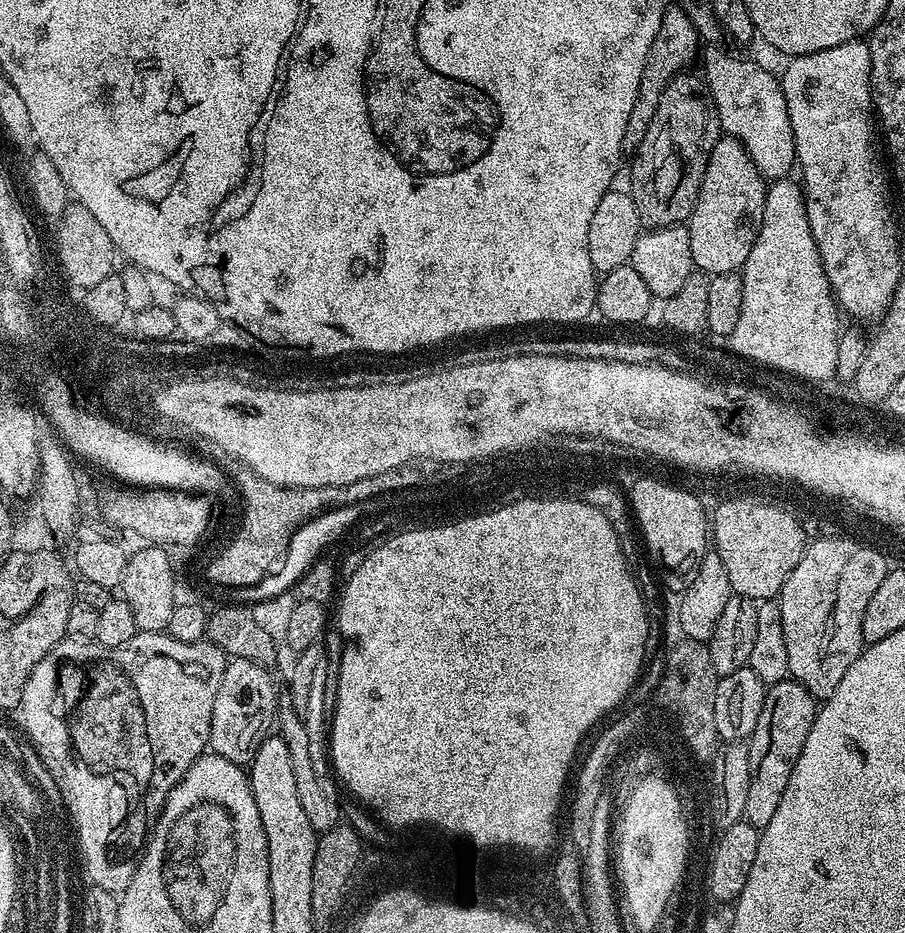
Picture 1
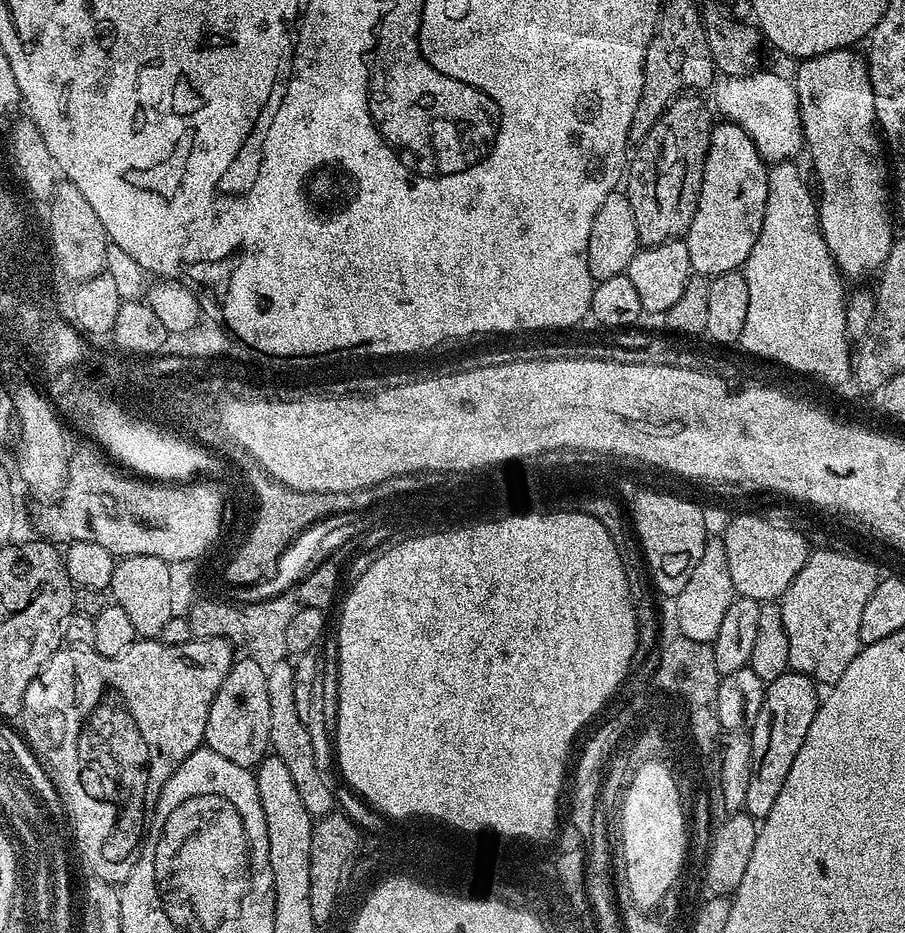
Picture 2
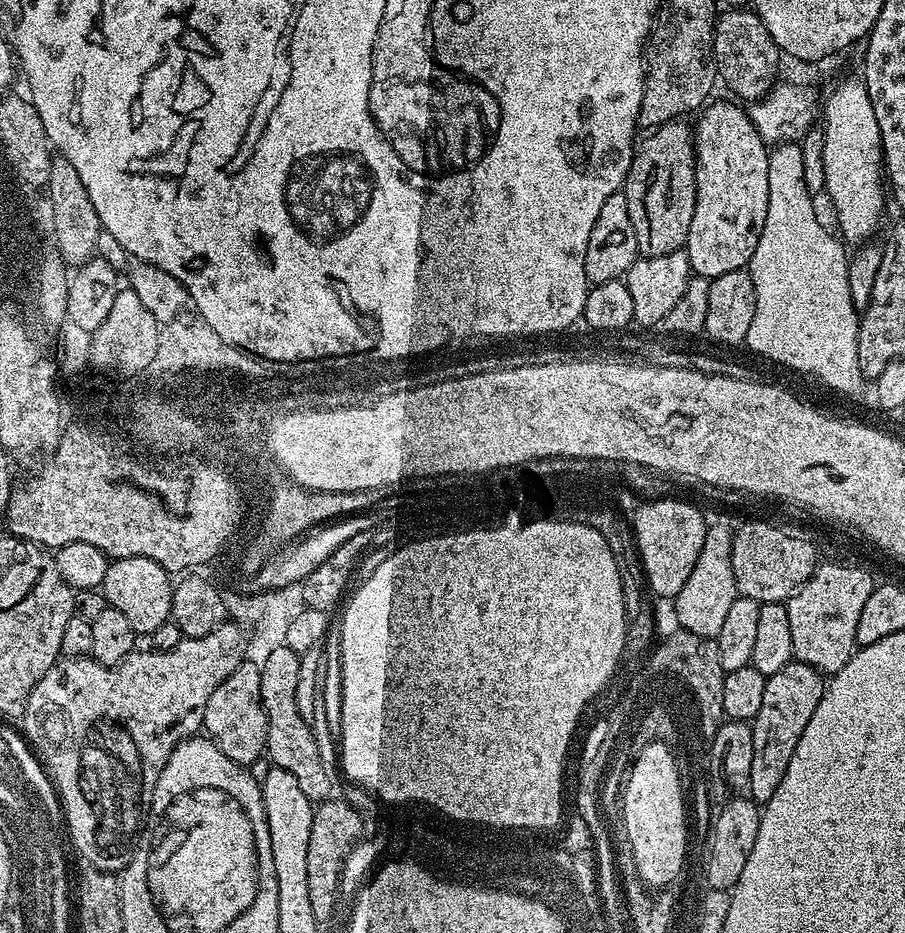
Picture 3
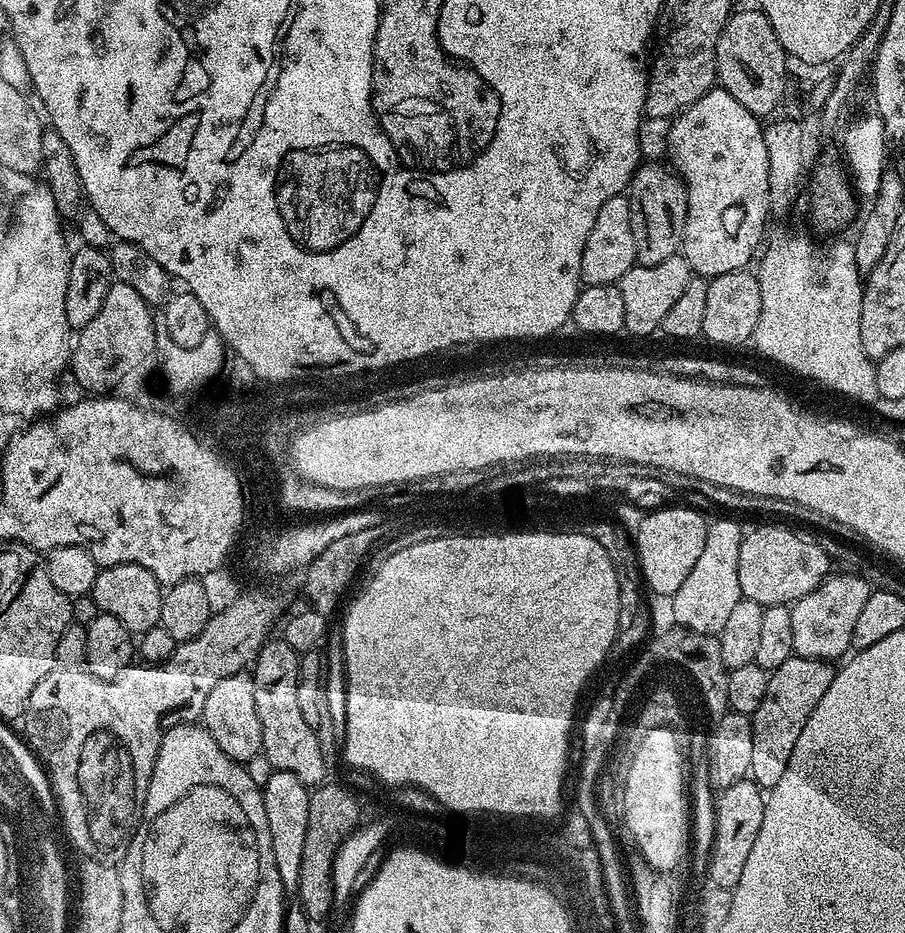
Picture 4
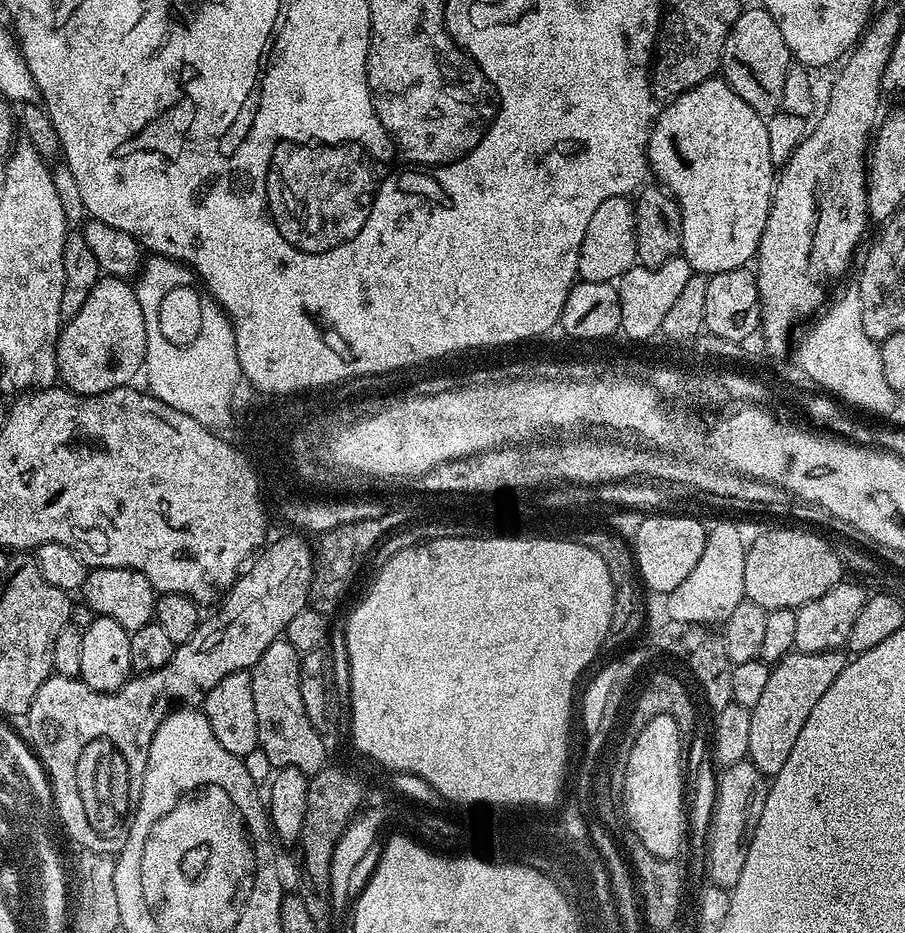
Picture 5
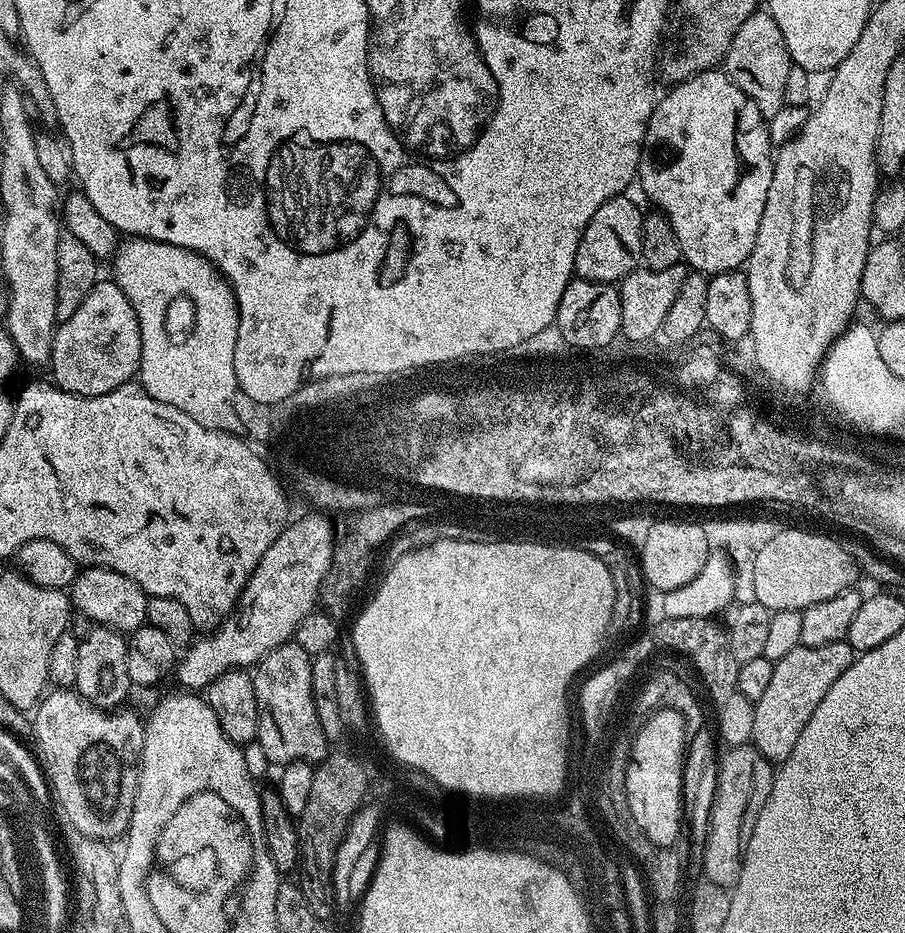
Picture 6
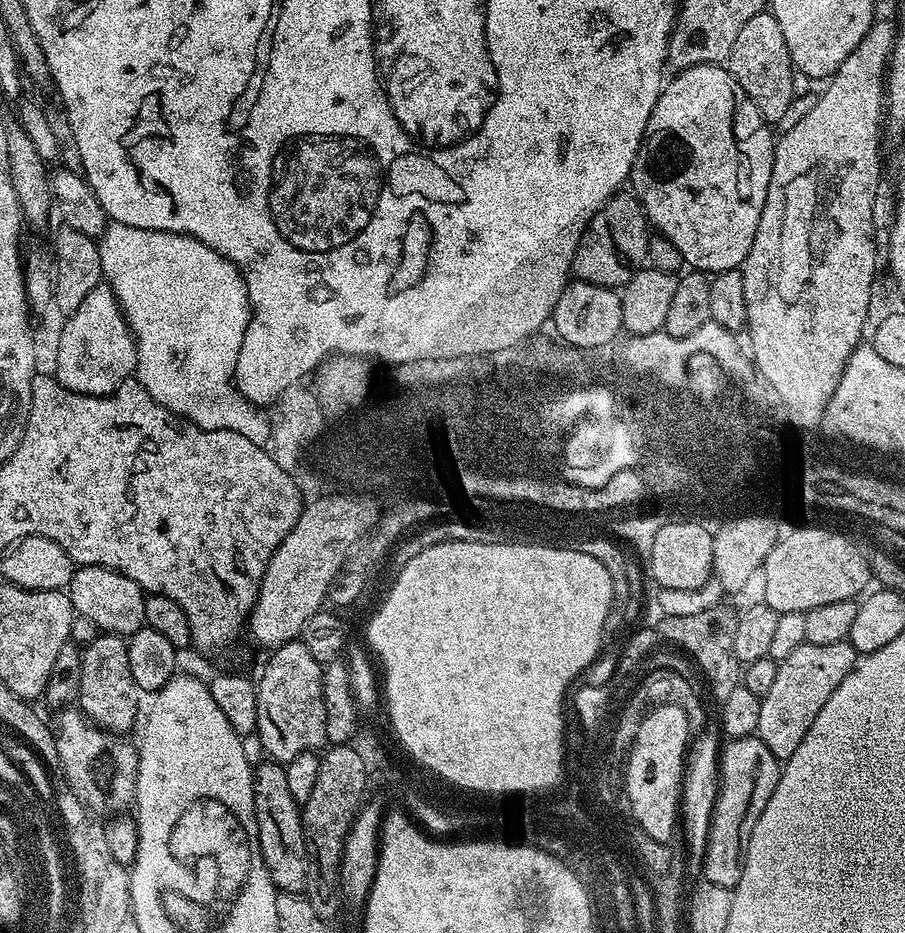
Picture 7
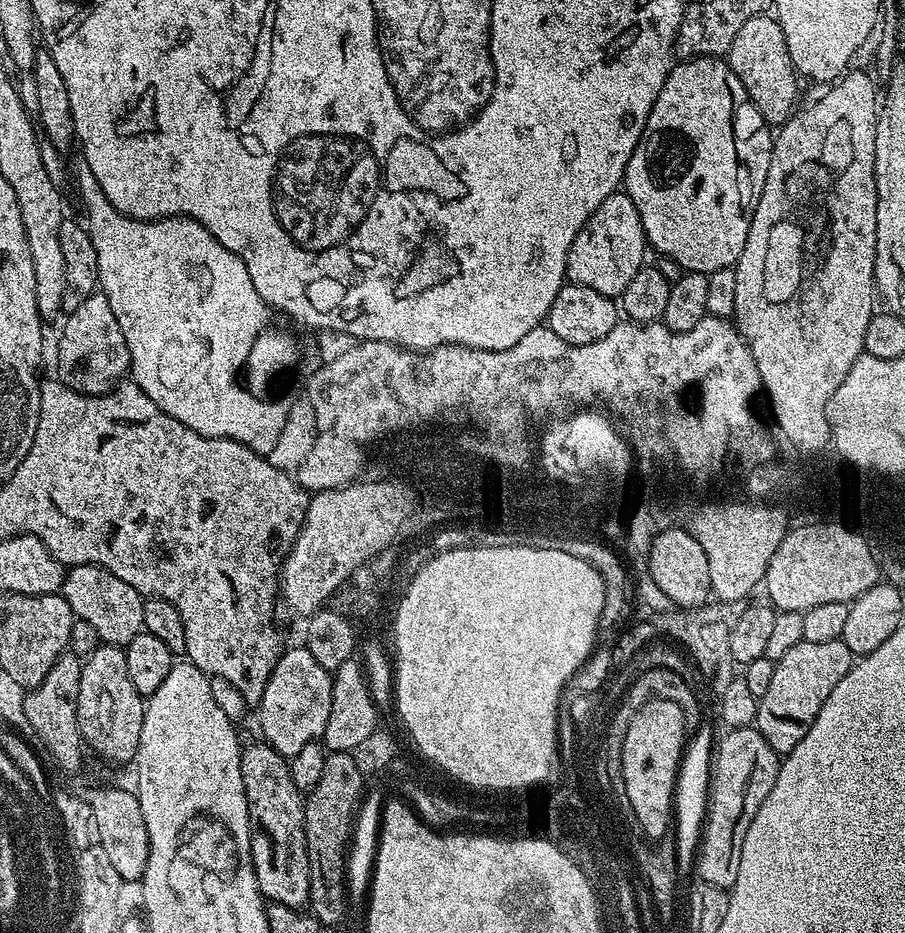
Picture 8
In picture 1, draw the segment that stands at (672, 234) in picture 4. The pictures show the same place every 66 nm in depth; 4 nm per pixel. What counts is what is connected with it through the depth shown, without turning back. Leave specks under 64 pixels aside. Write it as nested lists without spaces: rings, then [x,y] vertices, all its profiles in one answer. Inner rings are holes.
[[[691,71],[681,72],[664,87],[654,122],[650,122],[646,138],[642,138],[640,149],[634,153],[630,191],[638,206],[641,225],[648,230],[677,227],[691,216],[706,174],[708,156],[722,135],[708,85],[699,75],[692,75]]]

